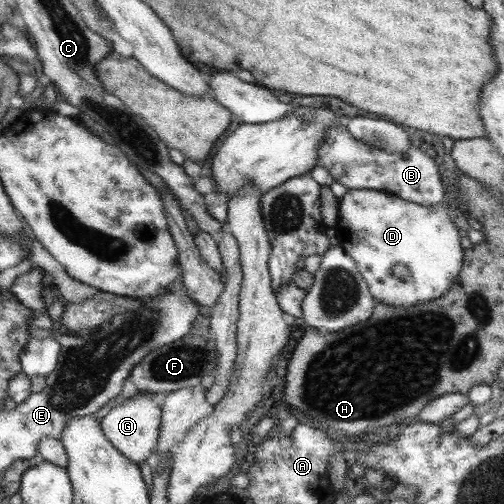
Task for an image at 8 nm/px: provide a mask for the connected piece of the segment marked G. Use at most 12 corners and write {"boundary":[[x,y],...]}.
{"boundary":[[125,398],[99,422],[113,448],[137,465],[156,452],[160,407]]}

